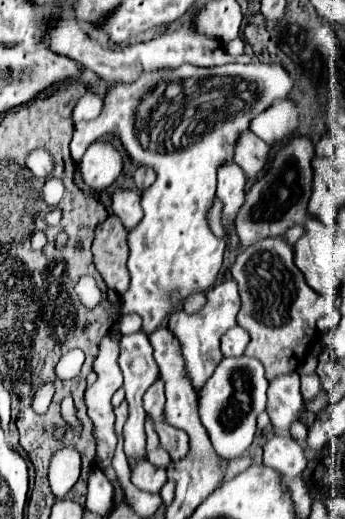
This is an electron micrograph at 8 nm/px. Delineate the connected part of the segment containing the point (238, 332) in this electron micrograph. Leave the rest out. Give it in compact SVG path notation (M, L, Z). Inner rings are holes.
M235 326L223 334L221 352L223 356L241 356L247 344L249 344L249 334L241 326Z

